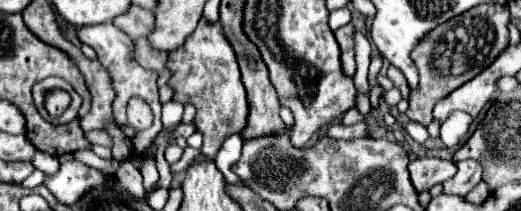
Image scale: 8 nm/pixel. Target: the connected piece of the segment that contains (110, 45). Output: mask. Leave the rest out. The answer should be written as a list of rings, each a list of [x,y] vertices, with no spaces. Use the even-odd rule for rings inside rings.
[[[112,22],[80,28],[80,30],[78,30],[78,40],[80,40],[82,44],[92,46],[92,48],[96,50],[96,54],[98,54],[100,64],[110,72],[112,82],[114,82],[114,86],[116,86],[116,96],[118,96],[118,100],[120,100],[120,102],[114,102],[114,118],[116,118],[118,126],[124,128],[126,134],[128,134],[128,138],[132,140],[134,152],[136,152],[136,154],[142,154],[142,150],[148,148],[148,146],[154,142],[156,134],[158,134],[160,128],[162,128],[162,124],[160,124],[160,100],[158,100],[156,74],[152,74],[150,70],[144,70],[142,66],[136,66],[136,62],[132,62],[132,42],[130,42],[130,38],[128,38],[120,28],[116,28]],[[132,96],[144,98],[144,100],[150,104],[152,112],[154,112],[154,124],[152,124],[148,130],[134,130],[134,128],[128,124],[128,120],[126,120],[126,102],[128,102]]]

